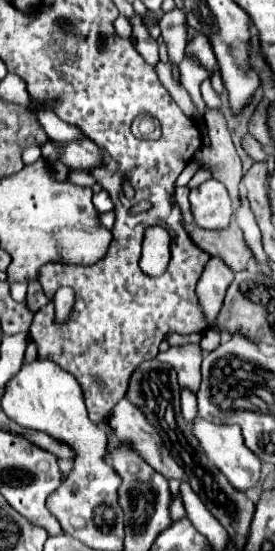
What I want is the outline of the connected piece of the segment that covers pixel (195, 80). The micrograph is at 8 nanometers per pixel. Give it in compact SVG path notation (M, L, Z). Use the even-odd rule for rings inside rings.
M184 57L179 65L180 80L194 103L198 107L198 115L203 118L206 104L202 98L200 85L210 74L196 58Z

